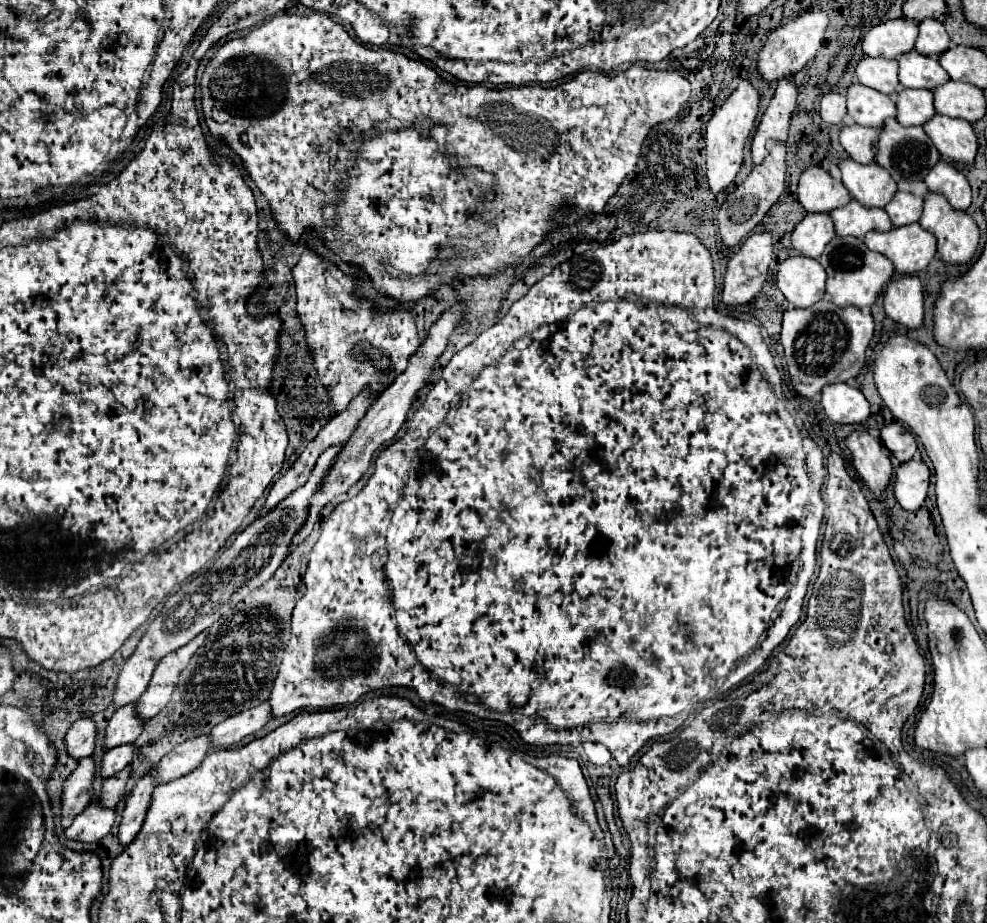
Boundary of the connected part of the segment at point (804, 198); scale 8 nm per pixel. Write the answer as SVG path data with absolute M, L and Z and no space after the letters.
M808 166L798 180L798 202L806 212L832 212L850 202L840 180L834 180L822 166Z

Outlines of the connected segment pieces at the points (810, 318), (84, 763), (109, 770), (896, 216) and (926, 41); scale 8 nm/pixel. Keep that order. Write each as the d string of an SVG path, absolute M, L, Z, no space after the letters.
M820 300L812 308L794 308L784 312L780 344L786 352L786 366L794 388L812 398L826 384L848 382L858 376L864 366L868 342L874 336L874 320L870 312L856 306L838 308L830 300Z
M80 760L78 768L68 776L62 786L62 828L68 828L72 820L90 804L92 800L92 782L94 782L94 760Z
M126 744L122 748L112 748L110 752L106 752L104 758L102 758L102 778L110 778L116 772L124 770L130 764L132 756L134 756L134 746L132 744L130 746Z
M896 192L890 204L886 204L886 214L890 216L894 226L906 226L912 222L918 222L918 216L922 212L924 200L910 194L910 192Z
M926 18L920 22L920 34L914 44L916 52L924 56L938 56L944 50L948 50L948 44L950 44L950 36L940 20Z

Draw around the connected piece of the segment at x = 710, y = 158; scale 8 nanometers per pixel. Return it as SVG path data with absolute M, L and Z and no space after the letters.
M742 80L740 86L728 96L728 100L710 118L706 128L706 184L712 196L722 192L736 178L742 166L744 144L756 122L758 104L760 104L758 92L752 88L750 80Z

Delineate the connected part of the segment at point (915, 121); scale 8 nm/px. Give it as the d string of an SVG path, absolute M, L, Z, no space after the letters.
M902 90L896 98L896 120L902 126L922 126L930 116L934 116L932 92L930 90Z

